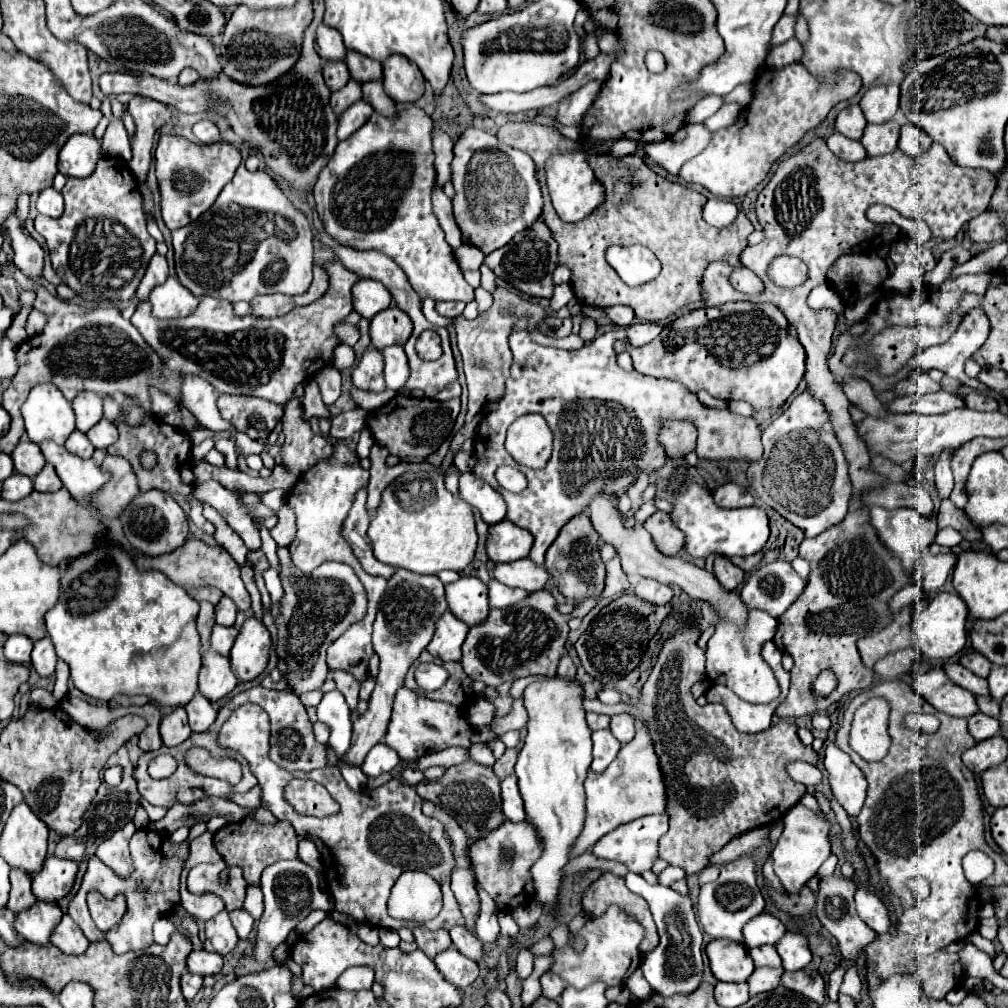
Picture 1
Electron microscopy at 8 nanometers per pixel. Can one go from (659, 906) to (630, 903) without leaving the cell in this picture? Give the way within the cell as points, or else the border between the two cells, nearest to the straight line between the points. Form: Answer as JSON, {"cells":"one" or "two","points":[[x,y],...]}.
{"cells":"two","points":[[624,878],[626,888],[630,892],[644,898],[648,903],[659,936],[658,946],[651,952],[642,954]]}

